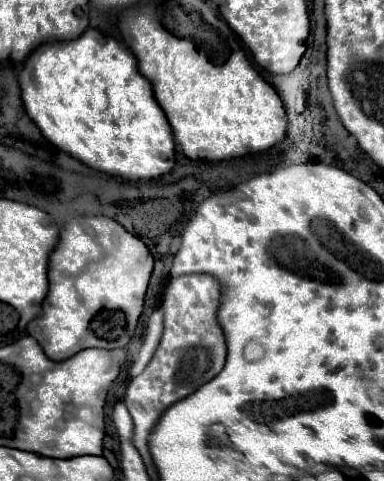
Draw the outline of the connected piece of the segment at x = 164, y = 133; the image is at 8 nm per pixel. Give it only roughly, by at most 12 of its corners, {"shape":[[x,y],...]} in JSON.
{"shape":[[115,37],[41,45],[43,137],[129,181],[171,173],[169,121]]}

